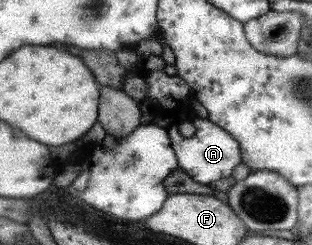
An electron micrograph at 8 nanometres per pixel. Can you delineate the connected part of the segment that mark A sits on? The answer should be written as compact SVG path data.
M194 117L191 122L196 127L196 131L191 137L184 137L179 129L178 123L172 122L168 128L172 143L175 146L176 155L179 156L180 169L188 173L196 183L210 186L210 183L230 177L234 167L240 165L240 149L238 149L238 140L235 136L221 128L219 124L212 123L212 120Z

